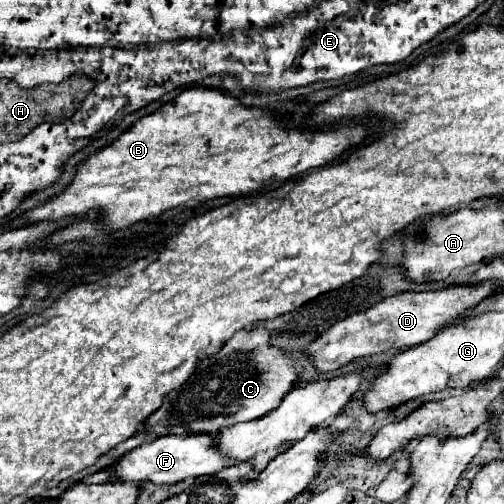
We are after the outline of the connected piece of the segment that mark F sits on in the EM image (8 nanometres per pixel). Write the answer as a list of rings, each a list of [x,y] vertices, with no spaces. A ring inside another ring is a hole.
[[[182,434],[182,436],[160,436],[154,442],[142,444],[128,454],[120,458],[120,462],[114,466],[112,476],[118,476],[128,482],[154,482],[154,484],[174,484],[182,482],[186,478],[198,478],[202,474],[216,474],[228,466],[232,466],[234,460],[220,450],[218,444],[212,442],[210,434]]]

